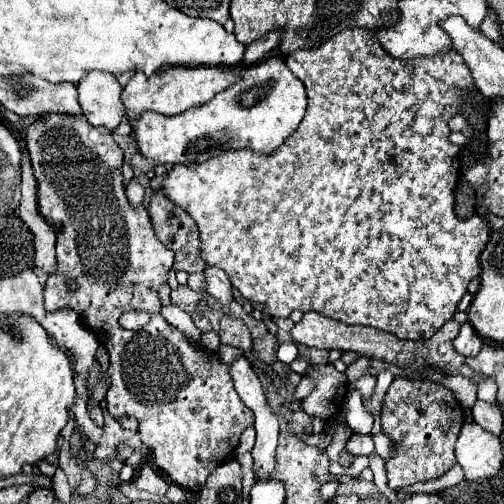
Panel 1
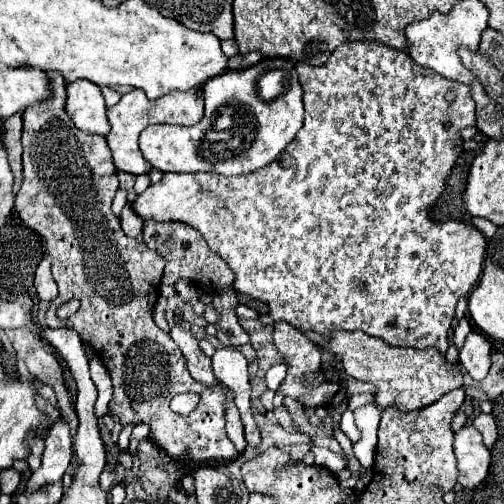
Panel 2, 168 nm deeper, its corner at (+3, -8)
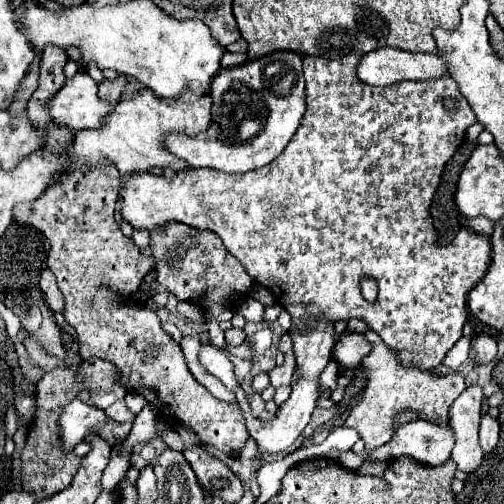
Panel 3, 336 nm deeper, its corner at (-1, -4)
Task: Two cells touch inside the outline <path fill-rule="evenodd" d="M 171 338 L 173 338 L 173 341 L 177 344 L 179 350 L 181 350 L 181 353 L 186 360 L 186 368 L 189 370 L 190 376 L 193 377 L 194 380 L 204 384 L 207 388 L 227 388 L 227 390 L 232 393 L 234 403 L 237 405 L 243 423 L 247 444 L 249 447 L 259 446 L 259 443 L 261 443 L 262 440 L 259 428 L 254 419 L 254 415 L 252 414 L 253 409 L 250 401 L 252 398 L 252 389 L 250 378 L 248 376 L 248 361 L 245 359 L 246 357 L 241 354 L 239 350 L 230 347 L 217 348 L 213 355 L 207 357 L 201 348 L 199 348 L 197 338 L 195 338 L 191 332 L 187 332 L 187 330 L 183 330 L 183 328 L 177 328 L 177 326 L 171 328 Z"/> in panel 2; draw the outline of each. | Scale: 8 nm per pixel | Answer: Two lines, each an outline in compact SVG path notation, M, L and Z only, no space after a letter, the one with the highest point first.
M175 326L175 328L171 328L171 338L181 350L186 360L186 368L194 380L204 384L207 388L225 388L214 376L210 357L207 357L199 348L199 342L191 332Z
M230 347L217 348L210 355L214 376L232 393L234 403L244 427L246 442L249 447L259 446L261 435L252 414L252 389L248 376L248 361L239 350Z

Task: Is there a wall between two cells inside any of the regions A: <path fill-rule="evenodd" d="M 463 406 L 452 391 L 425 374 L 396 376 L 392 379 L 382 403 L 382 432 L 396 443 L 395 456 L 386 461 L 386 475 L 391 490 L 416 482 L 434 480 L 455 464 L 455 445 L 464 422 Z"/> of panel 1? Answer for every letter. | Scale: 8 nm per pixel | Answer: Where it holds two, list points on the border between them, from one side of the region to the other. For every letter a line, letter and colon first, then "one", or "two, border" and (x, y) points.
A: one

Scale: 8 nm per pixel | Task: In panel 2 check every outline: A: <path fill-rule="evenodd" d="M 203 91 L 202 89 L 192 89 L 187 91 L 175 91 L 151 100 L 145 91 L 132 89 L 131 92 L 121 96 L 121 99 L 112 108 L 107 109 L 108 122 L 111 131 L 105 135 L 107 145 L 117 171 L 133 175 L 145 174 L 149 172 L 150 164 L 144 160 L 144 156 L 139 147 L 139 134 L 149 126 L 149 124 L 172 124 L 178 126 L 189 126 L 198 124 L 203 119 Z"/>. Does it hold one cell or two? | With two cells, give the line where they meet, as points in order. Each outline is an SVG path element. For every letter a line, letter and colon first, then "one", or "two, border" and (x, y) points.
A: one

